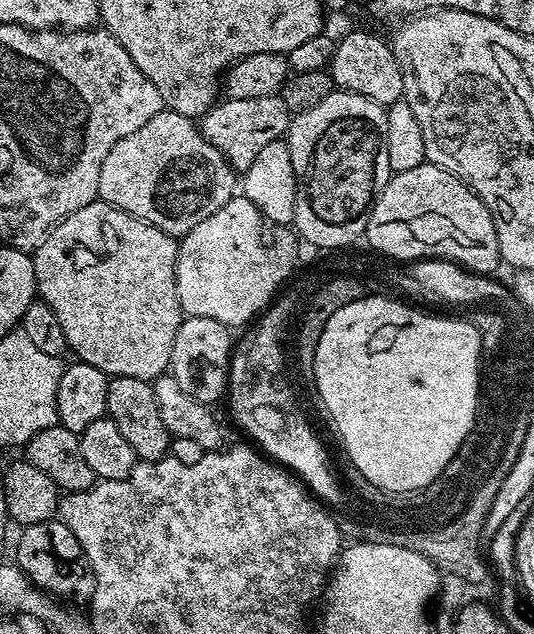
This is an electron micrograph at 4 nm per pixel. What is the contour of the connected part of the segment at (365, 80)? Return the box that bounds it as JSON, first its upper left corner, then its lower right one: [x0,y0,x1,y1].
[327,29,403,107]

